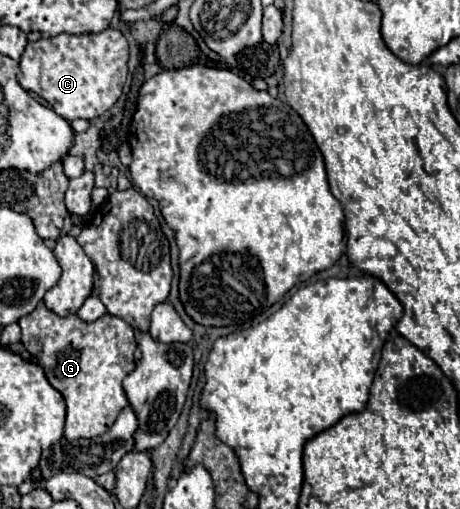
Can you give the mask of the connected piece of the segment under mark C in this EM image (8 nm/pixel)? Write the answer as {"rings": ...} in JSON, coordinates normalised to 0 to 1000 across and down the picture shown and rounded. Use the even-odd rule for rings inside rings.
{"rings":[[[239,51],[204,67],[126,67],[117,75],[61,83],[43,114],[43,141],[39,141],[48,173],[96,193],[117,216],[135,216],[130,228],[143,236],[165,236],[165,232],[200,236],[222,228],[261,193],[274,149],[278,149],[278,79],[261,59]]]}

